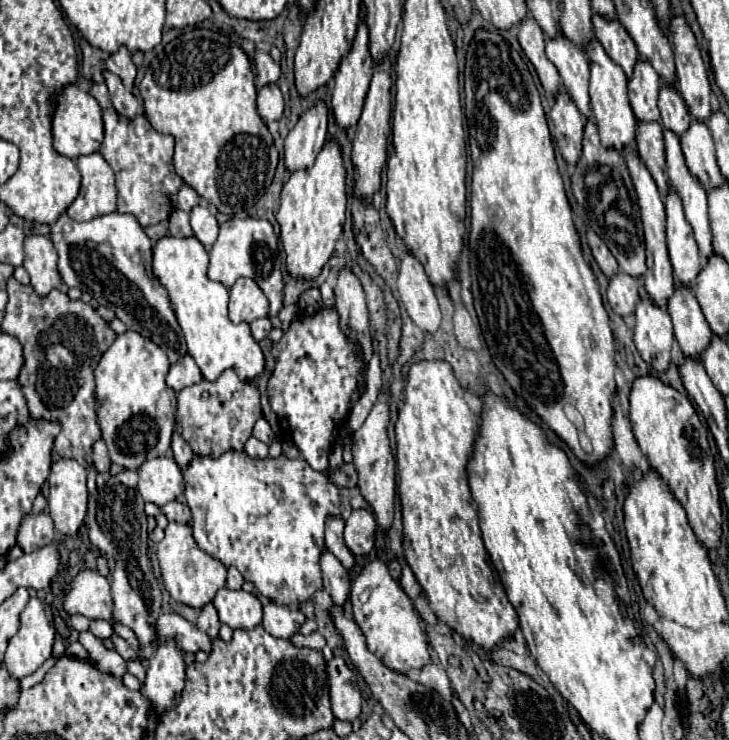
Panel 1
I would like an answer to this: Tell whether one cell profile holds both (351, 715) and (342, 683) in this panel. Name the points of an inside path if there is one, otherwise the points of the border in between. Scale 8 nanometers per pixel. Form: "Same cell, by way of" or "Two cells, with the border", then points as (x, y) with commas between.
Same cell, by way of (352, 699)

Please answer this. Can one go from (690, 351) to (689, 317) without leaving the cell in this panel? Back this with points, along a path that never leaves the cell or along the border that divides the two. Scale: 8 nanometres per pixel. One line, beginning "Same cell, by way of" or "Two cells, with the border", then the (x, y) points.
Same cell, by way of (692, 333)

